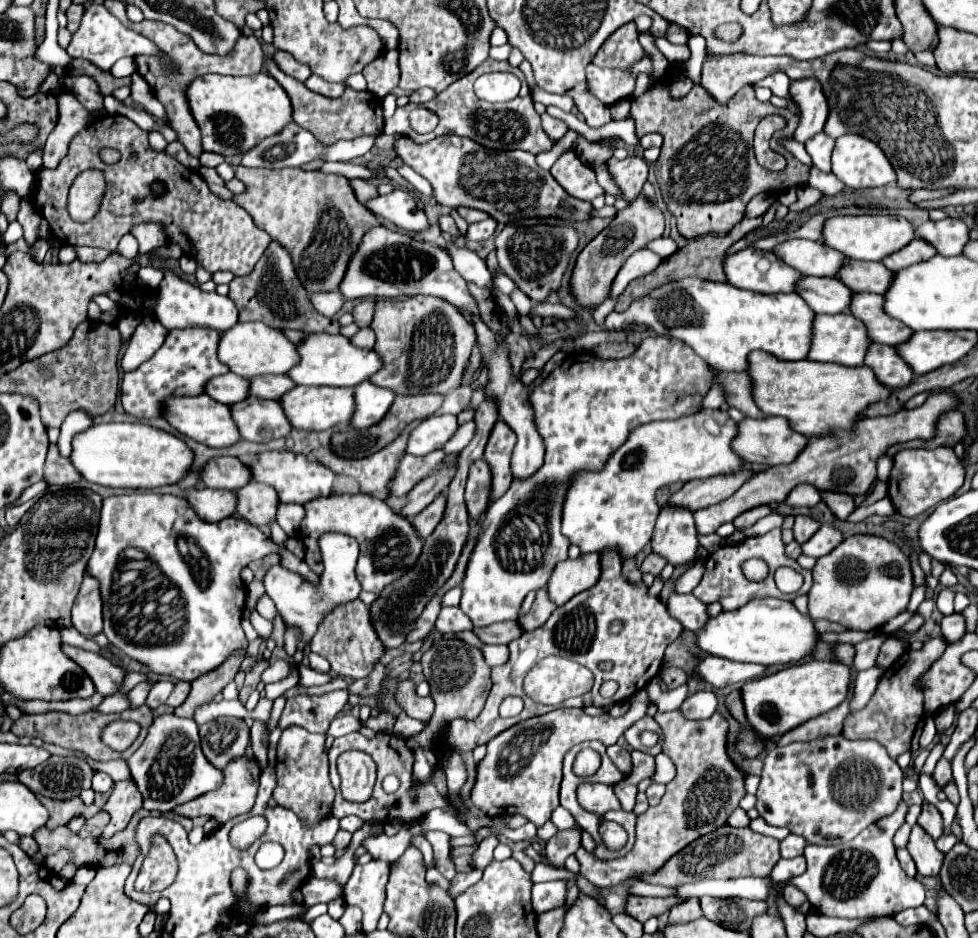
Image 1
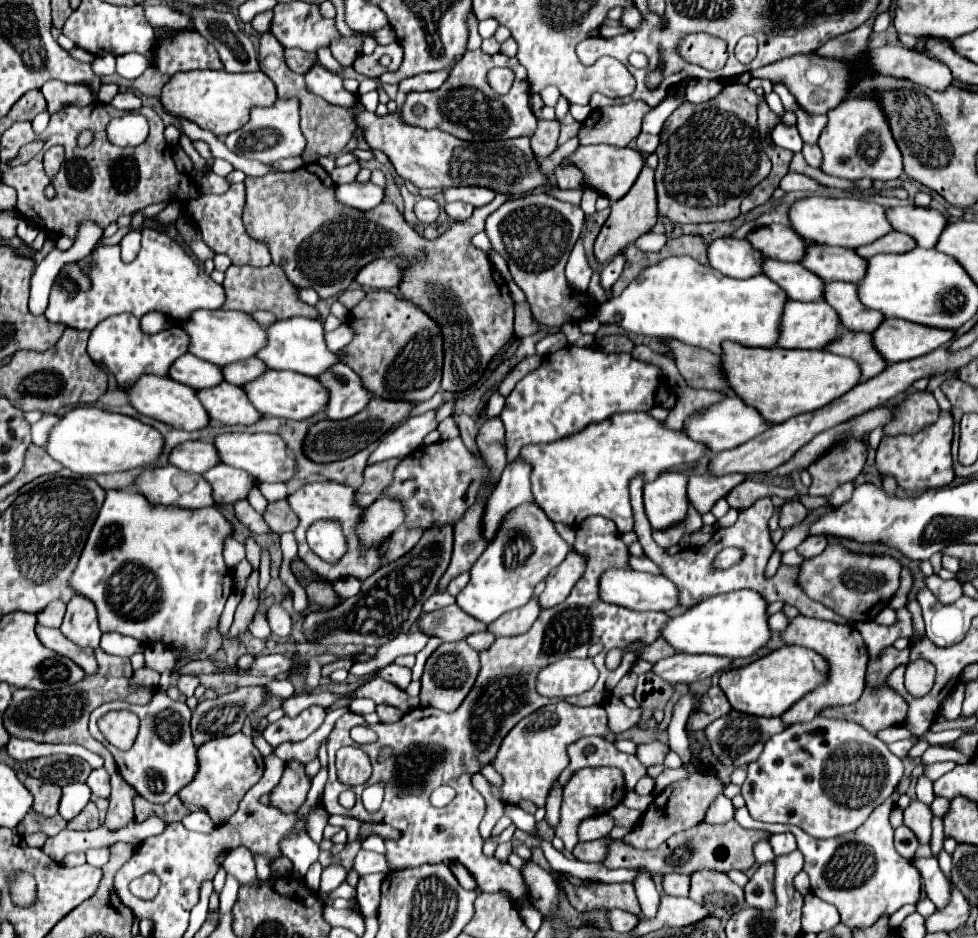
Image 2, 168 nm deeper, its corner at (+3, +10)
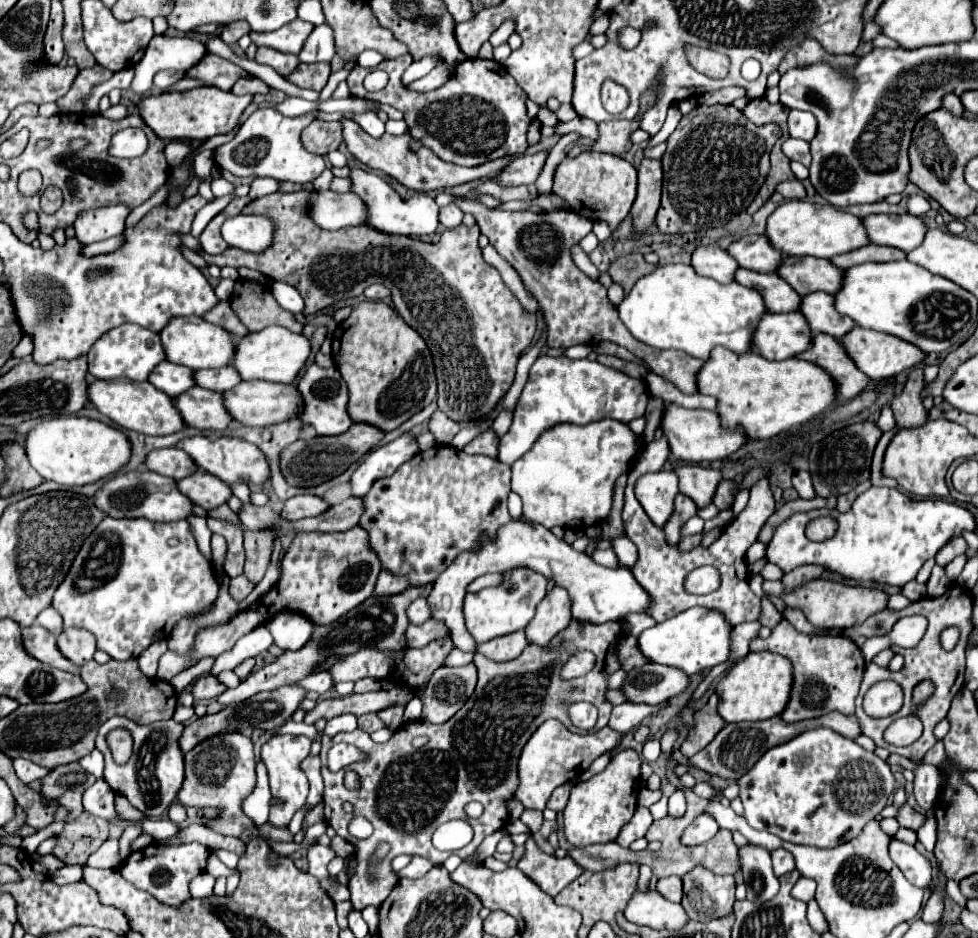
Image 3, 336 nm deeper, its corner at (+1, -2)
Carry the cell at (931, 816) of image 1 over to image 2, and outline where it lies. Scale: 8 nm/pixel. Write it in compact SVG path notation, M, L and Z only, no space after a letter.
M939 818L932 820L931 852L937 858L939 852L943 850L943 822Z

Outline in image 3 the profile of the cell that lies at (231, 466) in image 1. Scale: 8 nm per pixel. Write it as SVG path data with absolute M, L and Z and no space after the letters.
M181 448L155 450L147 456L145 466L161 476L169 476L175 480L183 480L185 476L191 476L197 470L195 460L189 458L187 452Z

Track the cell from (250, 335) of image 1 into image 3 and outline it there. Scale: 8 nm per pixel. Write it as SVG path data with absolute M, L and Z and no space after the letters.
M173 318L161 332L161 342L167 354L167 360L173 364L187 366L191 370L203 370L203 368L221 368L233 364L233 352L237 350L237 342L231 338L231 334L217 326L209 324L203 318Z

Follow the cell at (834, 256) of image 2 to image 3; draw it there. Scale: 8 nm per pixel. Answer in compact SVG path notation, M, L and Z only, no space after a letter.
M785 256L777 272L801 296L817 290L837 294L841 290L841 284L845 284L843 268L837 268L831 260L821 260L813 256Z

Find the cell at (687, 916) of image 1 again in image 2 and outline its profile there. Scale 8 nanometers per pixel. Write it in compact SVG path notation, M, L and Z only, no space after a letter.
M665 874L663 876L663 890L671 896L687 896L689 894L689 876L687 874Z

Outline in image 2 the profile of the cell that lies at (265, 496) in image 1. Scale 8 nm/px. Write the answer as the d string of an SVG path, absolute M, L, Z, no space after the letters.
M215 464L203 478L213 488L215 504L233 504L239 498L247 498L247 492L253 488L253 478L243 470L235 470L227 464Z

